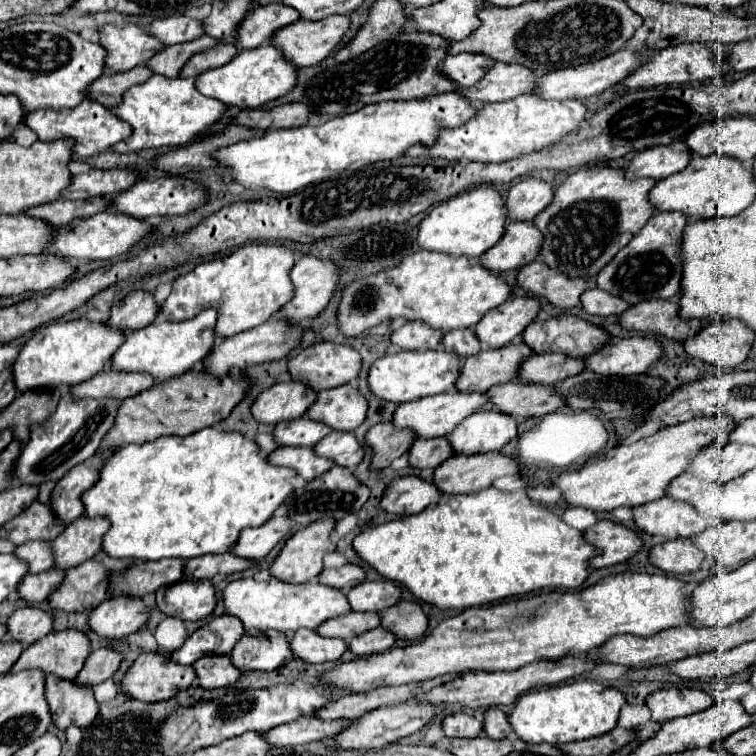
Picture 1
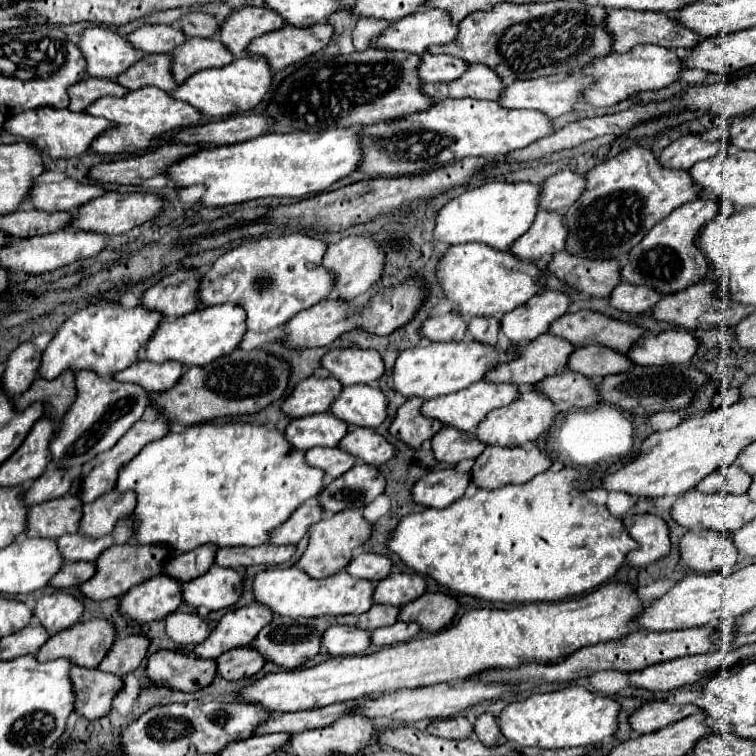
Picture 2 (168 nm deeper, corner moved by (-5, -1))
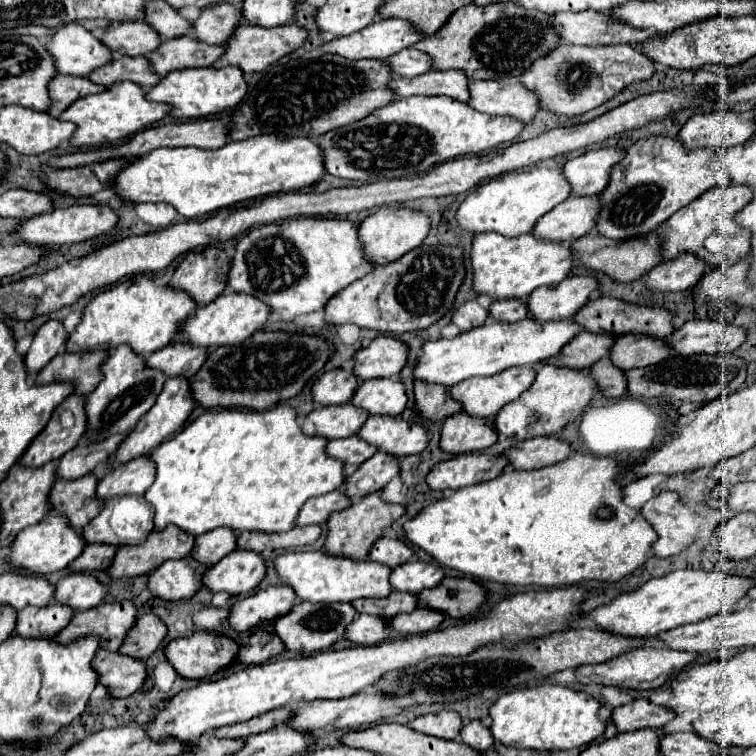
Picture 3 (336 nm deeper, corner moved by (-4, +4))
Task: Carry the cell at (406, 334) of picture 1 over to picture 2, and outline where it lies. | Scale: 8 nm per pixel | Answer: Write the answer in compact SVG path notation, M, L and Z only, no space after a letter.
M453 313L431 317L419 329L421 337L425 337L433 343L463 341L465 331L467 331L467 323L461 319L461 315L453 315Z

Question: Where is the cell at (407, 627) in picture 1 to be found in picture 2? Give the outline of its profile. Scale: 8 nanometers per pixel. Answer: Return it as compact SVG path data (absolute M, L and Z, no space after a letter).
M423 593L415 601L399 609L399 621L413 621L423 631L441 631L455 617L459 605L453 597L445 593Z

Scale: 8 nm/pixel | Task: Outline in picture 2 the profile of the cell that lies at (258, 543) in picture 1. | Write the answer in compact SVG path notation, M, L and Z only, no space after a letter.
M315 496L301 504L299 509L293 511L293 515L281 527L277 527L277 531L271 531L269 543L297 545L299 539L307 533L307 529L313 523L321 521L321 517L323 517L323 511L318 502L319 497Z

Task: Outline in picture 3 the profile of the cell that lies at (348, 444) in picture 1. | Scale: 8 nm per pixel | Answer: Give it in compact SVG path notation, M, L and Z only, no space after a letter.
M370 416L358 436L394 456L420 454L428 446L428 428L394 416Z

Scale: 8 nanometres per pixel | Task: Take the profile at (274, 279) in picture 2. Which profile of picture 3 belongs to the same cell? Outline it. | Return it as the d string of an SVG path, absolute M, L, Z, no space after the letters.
M292 218L278 224L252 228L240 238L236 246L236 256L232 260L232 270L228 276L228 292L246 292L268 302L268 306L272 306L272 312L286 322L294 320L300 314L322 310L332 296L372 270L372 264L366 258L358 236L358 228L360 222L340 218Z

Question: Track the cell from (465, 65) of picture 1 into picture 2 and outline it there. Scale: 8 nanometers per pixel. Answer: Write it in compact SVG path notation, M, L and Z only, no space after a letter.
M423 53L419 63L419 77L425 83L449 83L459 79L469 69L469 63L463 63L451 55L429 55Z

